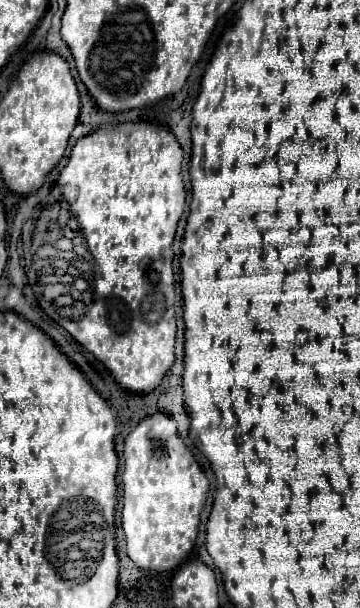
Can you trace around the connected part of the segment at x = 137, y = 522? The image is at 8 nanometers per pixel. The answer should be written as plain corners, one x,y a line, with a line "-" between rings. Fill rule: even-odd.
156,412
142,418
124,440
122,528
126,532
128,556
138,568
157,573
174,570
188,558
208,496
208,478
180,440
176,426
170,414

